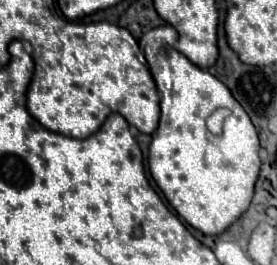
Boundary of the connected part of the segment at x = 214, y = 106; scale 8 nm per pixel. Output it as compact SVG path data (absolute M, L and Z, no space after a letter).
M167 24L144 35L144 56L156 82L162 108L160 126L150 144L148 168L170 206L190 226L204 234L222 234L250 206L260 172L260 142L250 116L228 92L228 88L216 76L200 70L174 48L178 37L177 31Z

